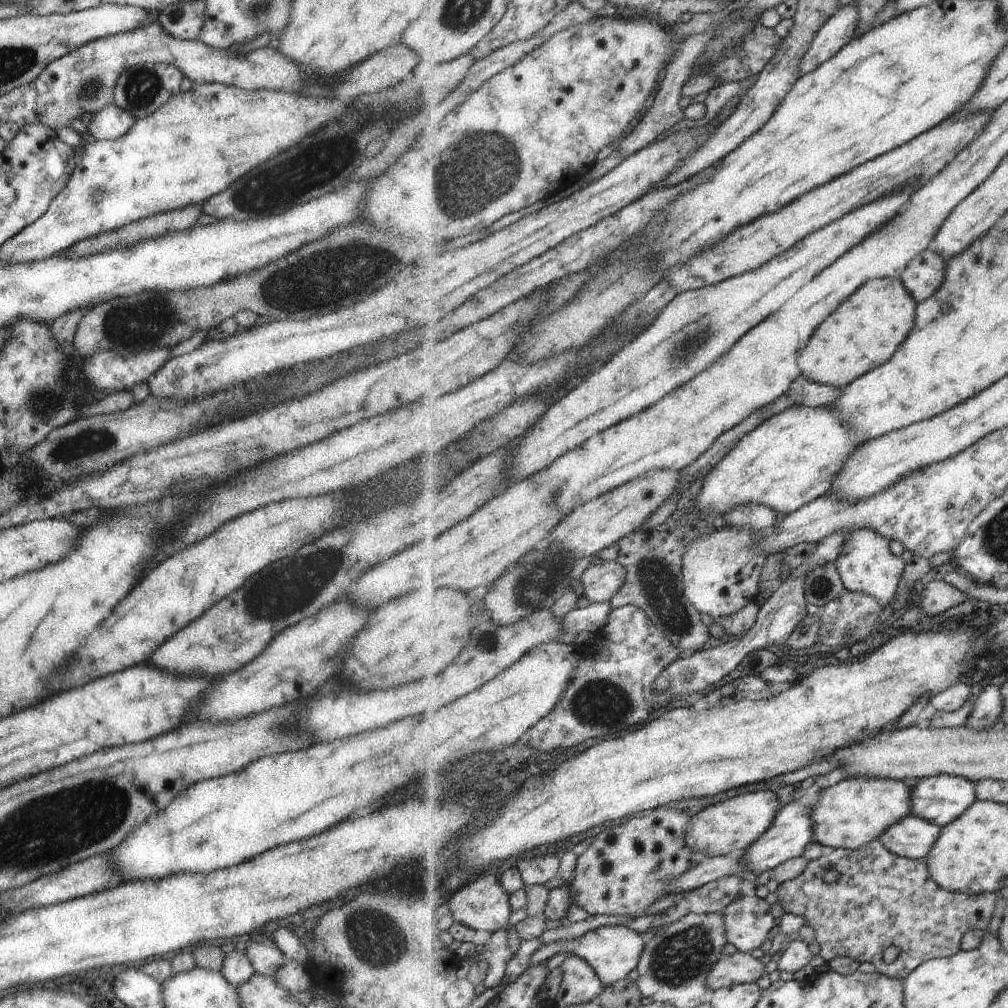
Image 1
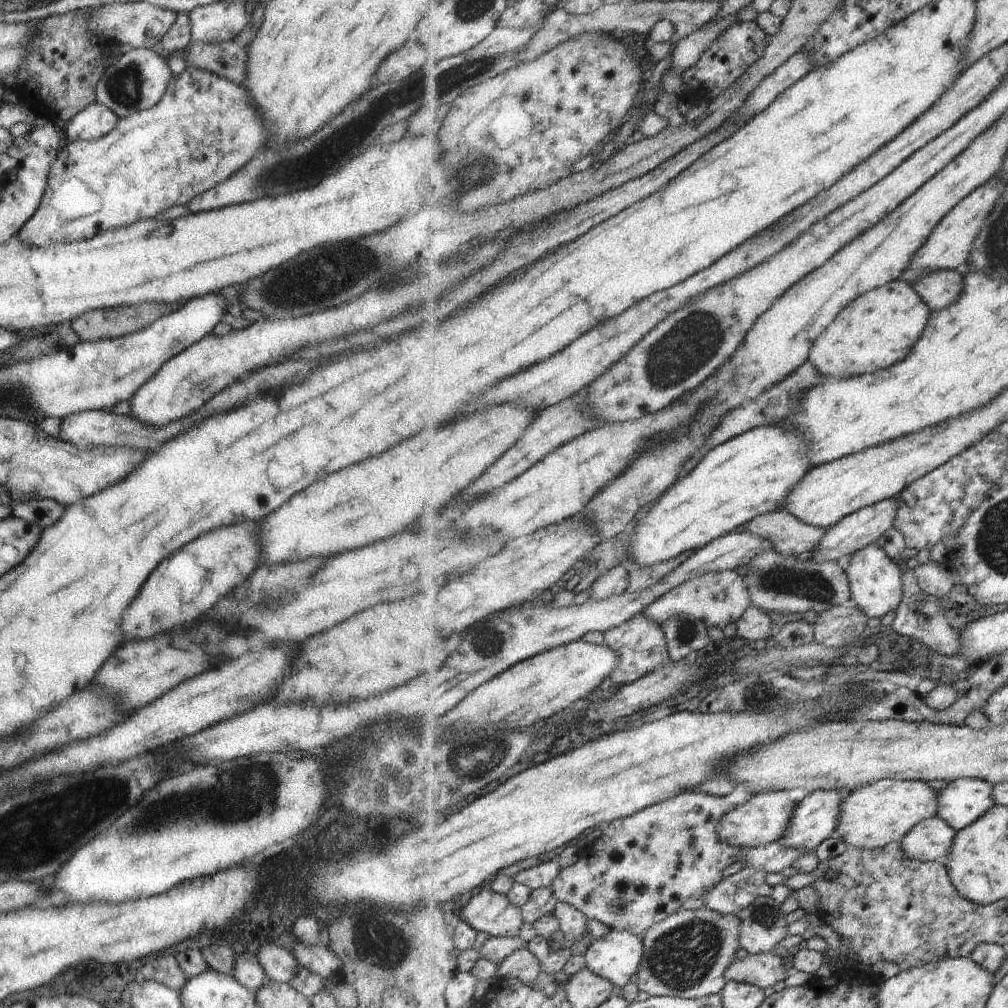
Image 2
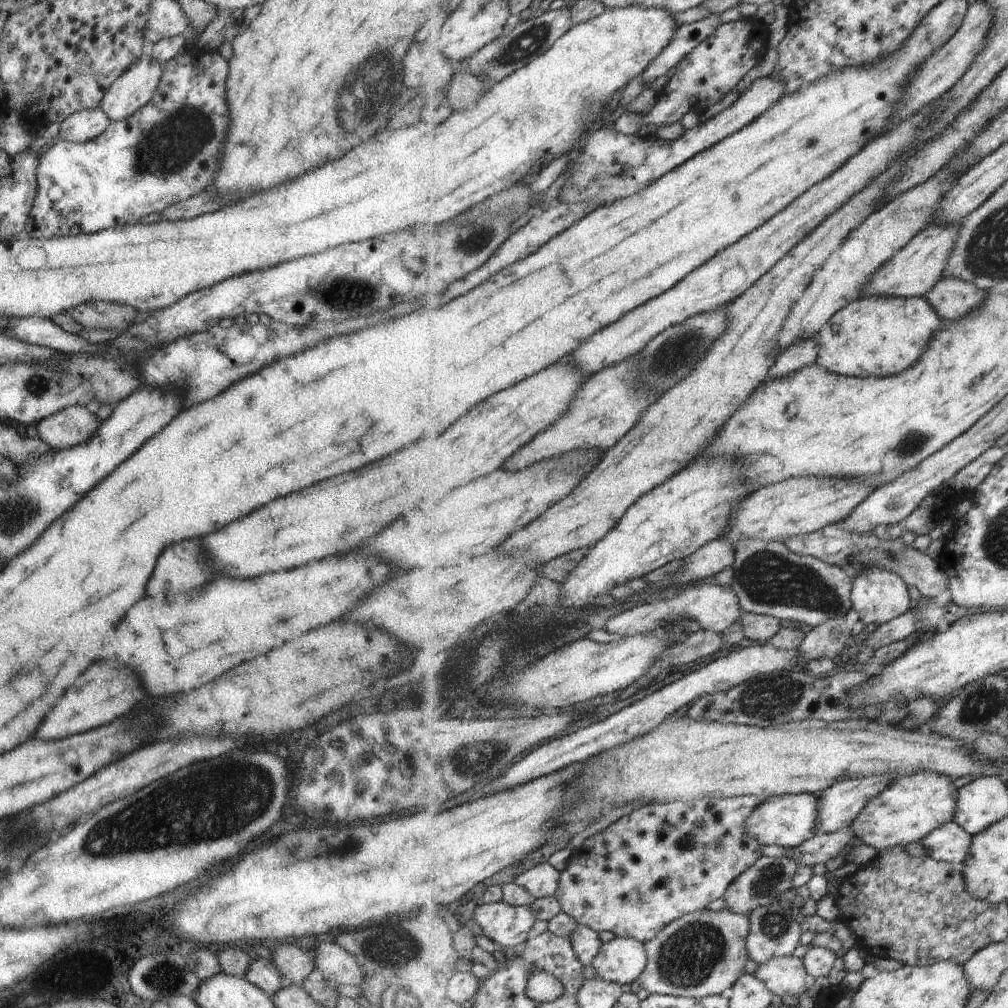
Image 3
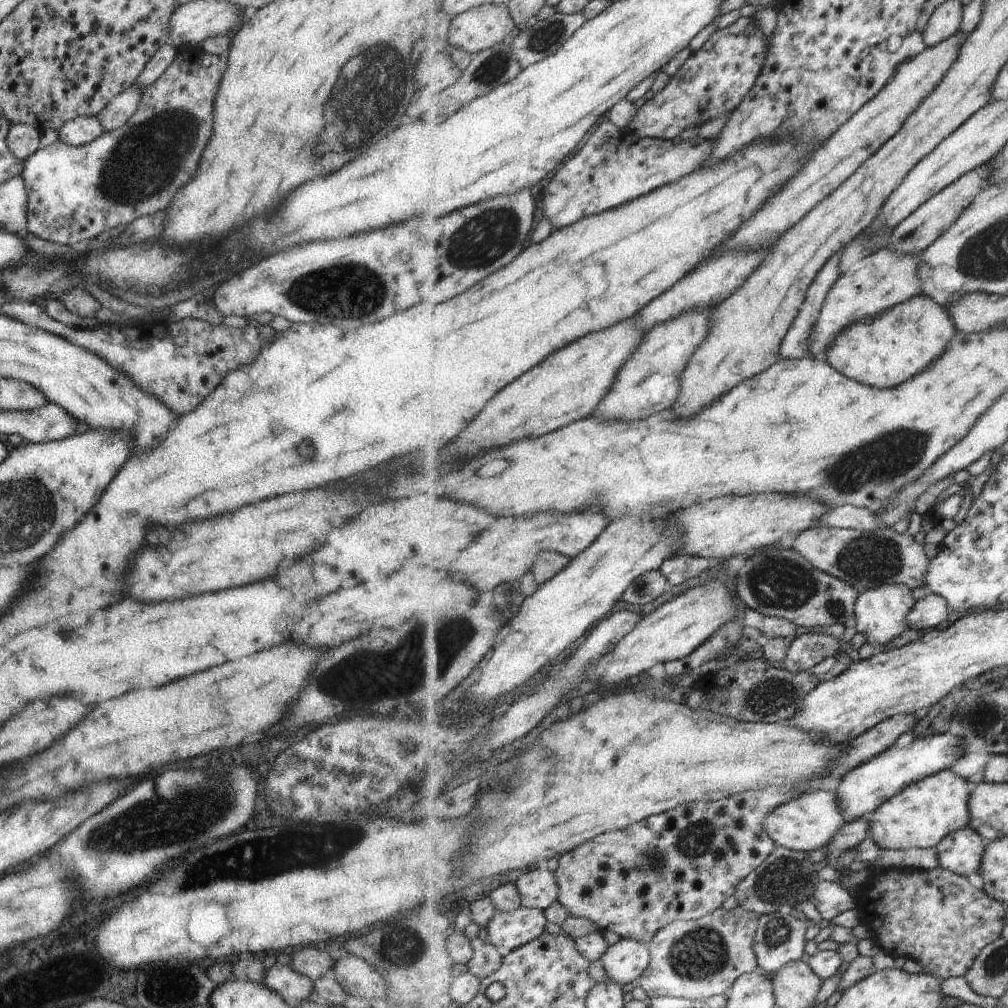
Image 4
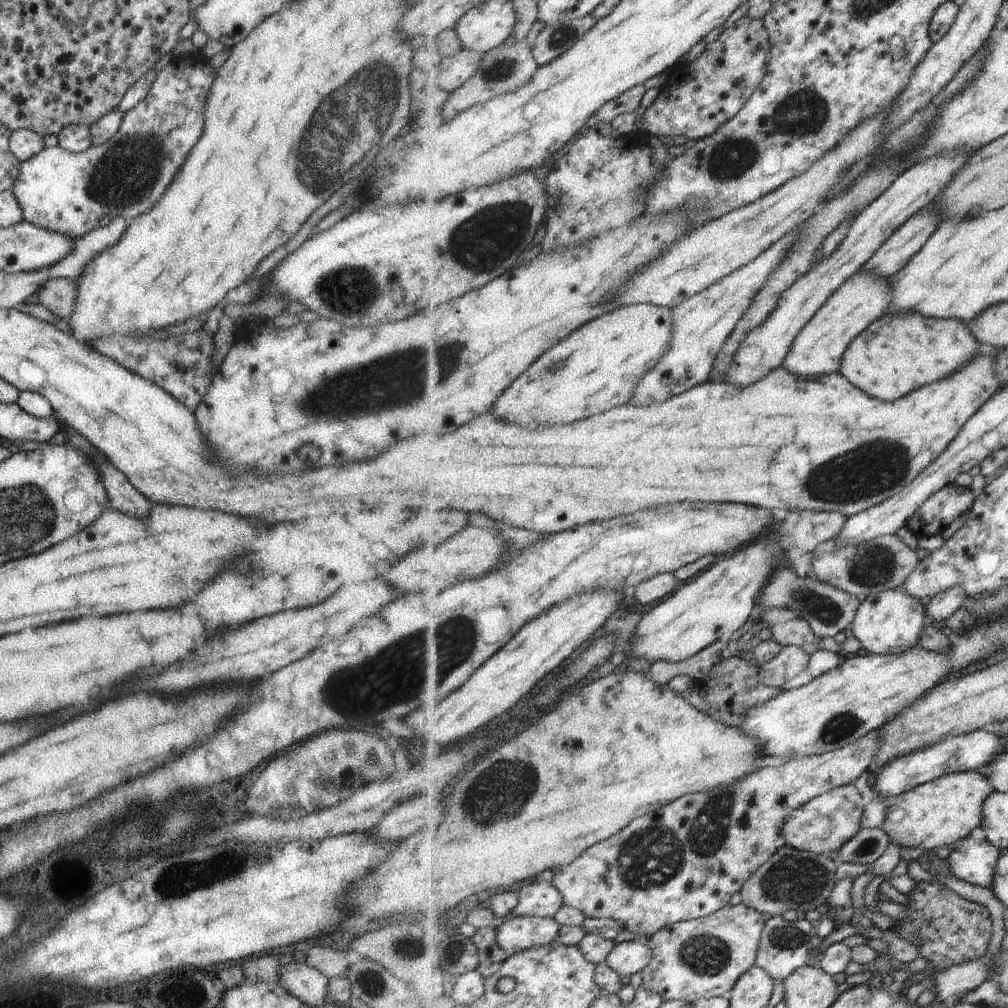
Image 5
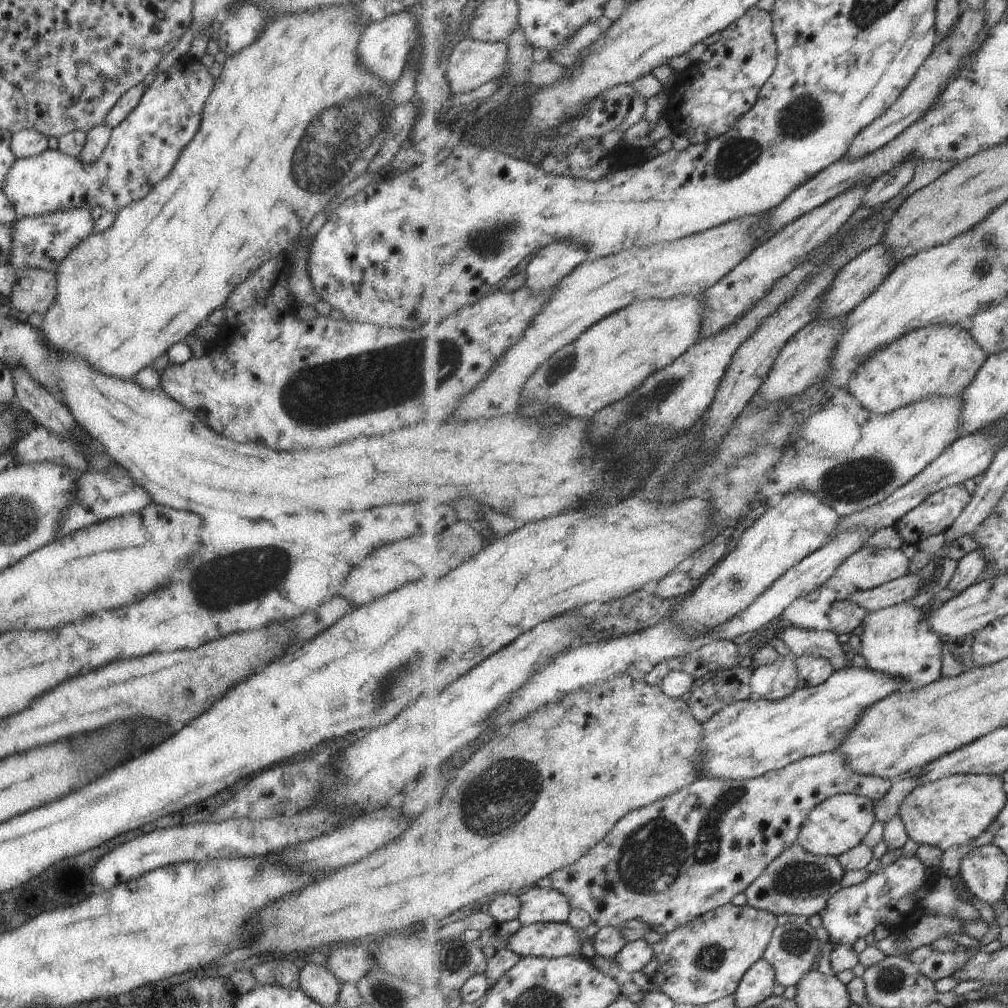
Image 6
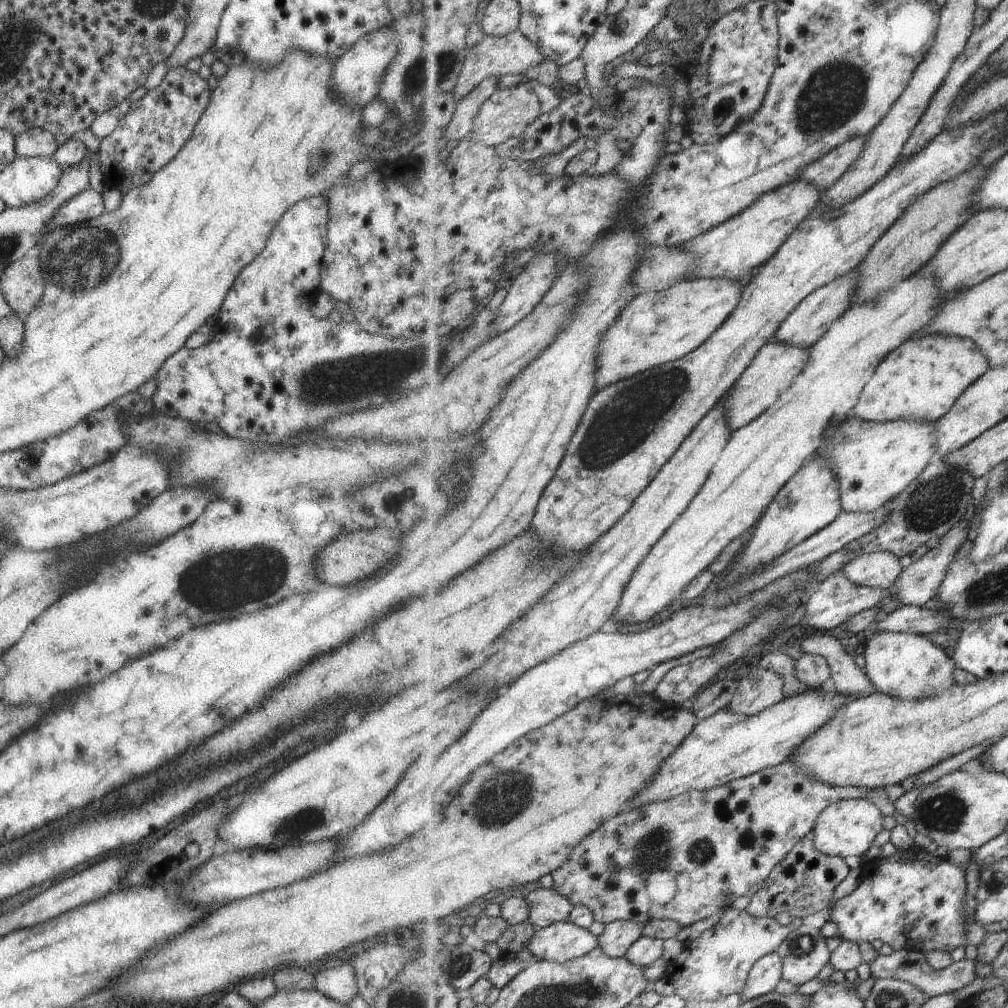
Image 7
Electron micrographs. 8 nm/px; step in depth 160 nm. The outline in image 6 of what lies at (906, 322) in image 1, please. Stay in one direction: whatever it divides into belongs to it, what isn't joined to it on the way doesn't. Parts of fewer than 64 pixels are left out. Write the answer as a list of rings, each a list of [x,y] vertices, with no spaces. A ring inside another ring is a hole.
[[[959,325],[921,328],[875,350],[863,362],[860,373],[851,378],[848,391],[864,408],[885,416],[935,396],[962,396],[988,358],[988,353],[977,340]]]

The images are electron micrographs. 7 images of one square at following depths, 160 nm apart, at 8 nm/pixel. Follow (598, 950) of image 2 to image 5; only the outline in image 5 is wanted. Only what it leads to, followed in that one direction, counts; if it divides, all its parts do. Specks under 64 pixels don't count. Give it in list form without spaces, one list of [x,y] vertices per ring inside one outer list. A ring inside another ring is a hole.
[[[643,940],[623,942],[609,954],[606,964],[623,976],[635,976],[649,967],[653,959],[652,949]]]

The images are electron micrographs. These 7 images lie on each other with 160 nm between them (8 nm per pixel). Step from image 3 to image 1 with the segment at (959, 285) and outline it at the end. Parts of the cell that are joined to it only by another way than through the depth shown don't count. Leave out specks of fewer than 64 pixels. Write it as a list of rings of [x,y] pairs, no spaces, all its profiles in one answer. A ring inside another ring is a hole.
[[[933,248],[909,262],[901,275],[901,280],[914,299],[919,303],[932,297],[941,288],[946,275],[946,261]]]

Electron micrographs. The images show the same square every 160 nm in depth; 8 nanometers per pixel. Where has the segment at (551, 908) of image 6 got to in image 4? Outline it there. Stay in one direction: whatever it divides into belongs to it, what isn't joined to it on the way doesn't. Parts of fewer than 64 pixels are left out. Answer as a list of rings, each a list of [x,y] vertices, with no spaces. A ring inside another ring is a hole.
[[[544,865],[531,868],[531,870],[525,872],[524,875],[520,875],[514,884],[521,894],[522,906],[539,909],[543,912],[545,912],[547,908],[551,908],[560,896],[560,884],[557,882],[555,873],[551,872],[551,870],[546,870]]]

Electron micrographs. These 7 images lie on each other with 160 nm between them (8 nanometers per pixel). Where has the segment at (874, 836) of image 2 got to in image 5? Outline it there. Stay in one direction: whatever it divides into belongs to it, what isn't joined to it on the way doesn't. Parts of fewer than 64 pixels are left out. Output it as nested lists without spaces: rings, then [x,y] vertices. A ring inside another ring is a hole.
[[[967,771],[943,776],[923,784],[910,792],[887,799],[887,818],[883,830],[891,842],[901,844],[903,850],[920,848],[926,851],[953,844],[983,824],[983,804],[995,792],[989,778],[981,772]]]

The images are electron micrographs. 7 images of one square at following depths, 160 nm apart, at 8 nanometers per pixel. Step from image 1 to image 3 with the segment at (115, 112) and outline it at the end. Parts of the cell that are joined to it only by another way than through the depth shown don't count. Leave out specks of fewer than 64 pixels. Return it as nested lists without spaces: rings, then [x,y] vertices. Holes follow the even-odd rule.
[[[101,108],[83,109],[63,118],[56,138],[57,141],[83,143],[99,136],[109,124]]]

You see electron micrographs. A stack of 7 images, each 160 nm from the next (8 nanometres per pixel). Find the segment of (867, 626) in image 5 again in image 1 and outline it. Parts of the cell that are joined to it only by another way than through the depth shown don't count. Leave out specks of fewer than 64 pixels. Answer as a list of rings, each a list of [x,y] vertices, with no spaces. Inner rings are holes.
[[[873,529],[856,530],[847,535],[841,556],[835,564],[847,590],[869,593],[879,599],[883,606],[887,606],[893,600],[906,567],[906,562],[891,552],[889,539]]]

